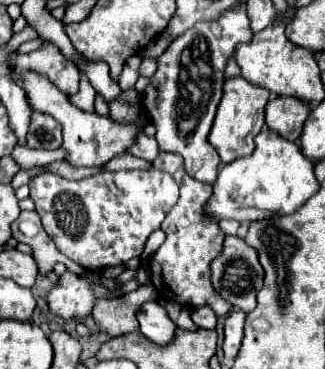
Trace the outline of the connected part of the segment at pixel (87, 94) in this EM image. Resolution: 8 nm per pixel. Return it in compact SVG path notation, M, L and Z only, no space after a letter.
M82 74L82 84L80 84L80 92L70 96L70 102L74 106L78 106L80 110L94 110L94 98L96 98L96 90L90 86L88 78Z

